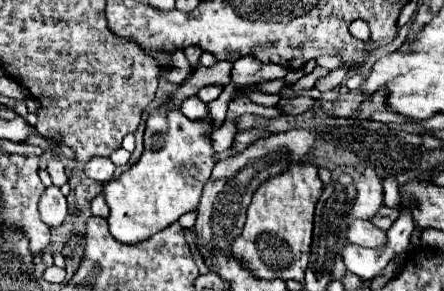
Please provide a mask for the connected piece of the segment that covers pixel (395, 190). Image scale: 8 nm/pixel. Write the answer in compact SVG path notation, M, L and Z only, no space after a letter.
M396 177L384 179L384 205L390 205L390 207L400 205L400 185L398 185Z

